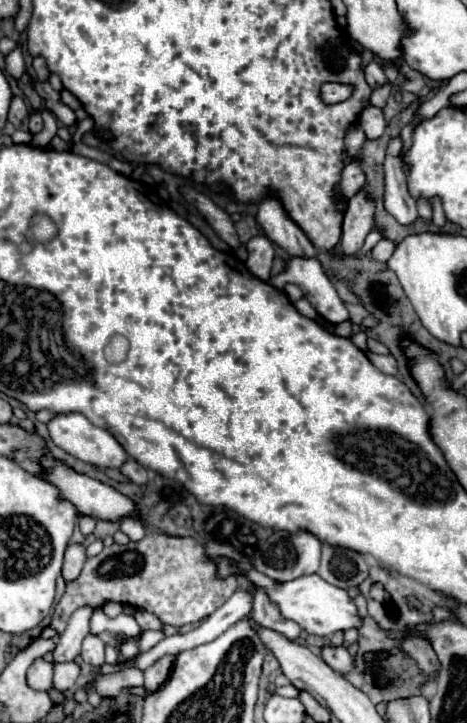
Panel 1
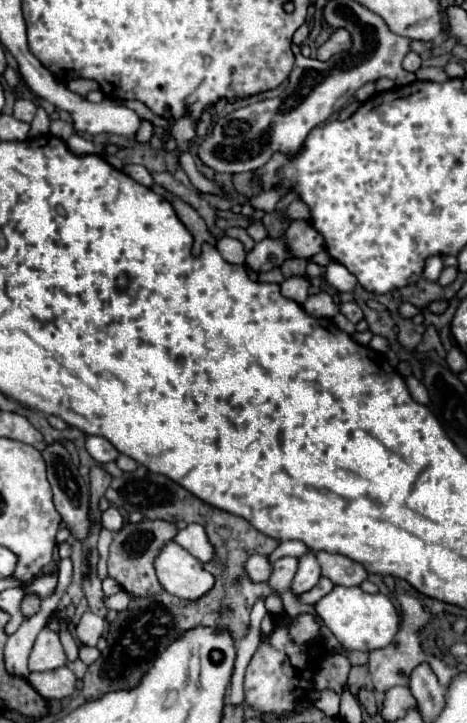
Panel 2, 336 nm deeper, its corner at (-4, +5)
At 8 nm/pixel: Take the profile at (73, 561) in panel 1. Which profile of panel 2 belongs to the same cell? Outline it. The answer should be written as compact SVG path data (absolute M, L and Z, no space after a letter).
M81 645L81 647L79 647L79 659L81 659L85 665L91 665L91 663L95 663L95 661L99 659L99 651L93 649L93 647Z

